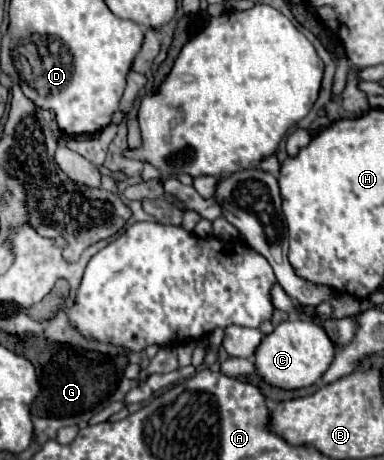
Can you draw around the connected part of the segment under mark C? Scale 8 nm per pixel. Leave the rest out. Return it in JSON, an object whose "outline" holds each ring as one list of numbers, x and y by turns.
{"outline":[[295,318,281,322,279,326,275,326,271,334,263,338,263,342,255,352,255,366,265,382,277,388,295,390,313,386,331,366,333,358,335,358,335,344,327,336,325,328,313,320]]}

